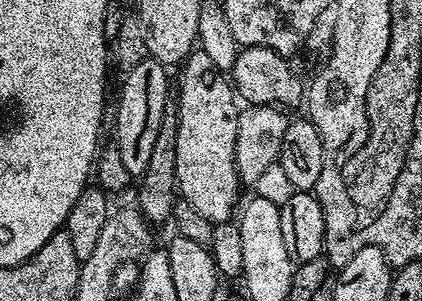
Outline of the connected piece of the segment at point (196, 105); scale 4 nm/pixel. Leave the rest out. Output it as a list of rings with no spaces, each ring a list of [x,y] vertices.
[[[203,51],[189,53],[180,71],[176,187],[182,200],[190,203],[190,207],[194,207],[194,211],[198,211],[202,219],[217,225],[223,221],[233,220],[237,212],[236,200],[242,192],[234,159],[241,106],[238,104],[238,94],[231,80],[216,66],[214,59],[210,59],[210,55],[206,55]]]

